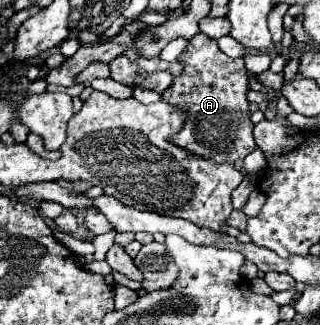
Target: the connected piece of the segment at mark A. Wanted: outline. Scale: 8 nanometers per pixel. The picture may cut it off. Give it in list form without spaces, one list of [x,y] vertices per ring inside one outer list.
[[[203,32],[195,34],[189,40],[177,60],[183,64],[183,74],[173,78],[173,84],[161,94],[161,100],[187,112],[187,120],[183,128],[173,138],[169,138],[169,142],[185,148],[191,154],[213,160],[215,164],[235,164],[237,160],[253,152],[253,122],[247,100],[247,92],[251,88],[247,76],[249,72],[243,60],[235,60],[223,54],[217,42]]]

